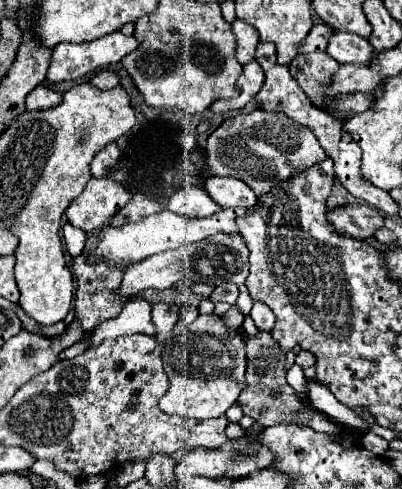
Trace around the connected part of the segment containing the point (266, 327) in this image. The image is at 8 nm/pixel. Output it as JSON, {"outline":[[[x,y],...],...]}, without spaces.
{"outline":[[[255,301],[255,305],[253,305],[251,319],[255,321],[257,329],[261,329],[261,331],[273,331],[273,327],[275,327],[275,315],[273,315],[273,311],[267,305],[259,303],[259,301]]]}

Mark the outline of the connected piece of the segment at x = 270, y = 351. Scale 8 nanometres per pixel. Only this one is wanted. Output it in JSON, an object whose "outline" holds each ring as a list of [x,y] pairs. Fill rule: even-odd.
{"outline":[[[259,333],[255,339],[247,339],[247,387],[239,395],[237,403],[241,405],[243,413],[255,419],[261,427],[291,423],[297,417],[301,419],[301,425],[307,425],[315,431],[331,435],[341,431],[341,425],[331,421],[327,415],[315,411],[311,405],[299,401],[299,397],[293,393],[293,389],[285,381],[285,355],[279,345],[275,345],[271,333]]]}

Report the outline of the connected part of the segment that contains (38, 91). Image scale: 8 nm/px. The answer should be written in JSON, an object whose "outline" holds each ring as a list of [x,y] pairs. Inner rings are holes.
{"outline":[[[43,85],[35,87],[29,95],[27,95],[27,109],[29,111],[35,111],[35,109],[49,109],[49,107],[55,107],[59,101],[63,99],[61,93],[55,93]]]}

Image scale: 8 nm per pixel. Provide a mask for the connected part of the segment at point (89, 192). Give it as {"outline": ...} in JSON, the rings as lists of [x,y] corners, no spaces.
{"outline":[[[91,177],[83,193],[67,207],[69,223],[83,229],[95,231],[115,217],[115,213],[131,201],[131,193],[111,177]]]}

